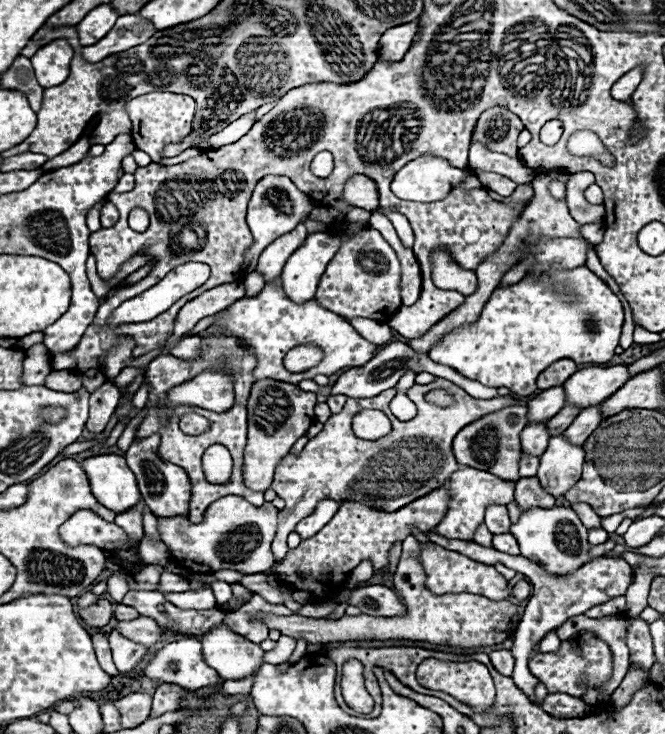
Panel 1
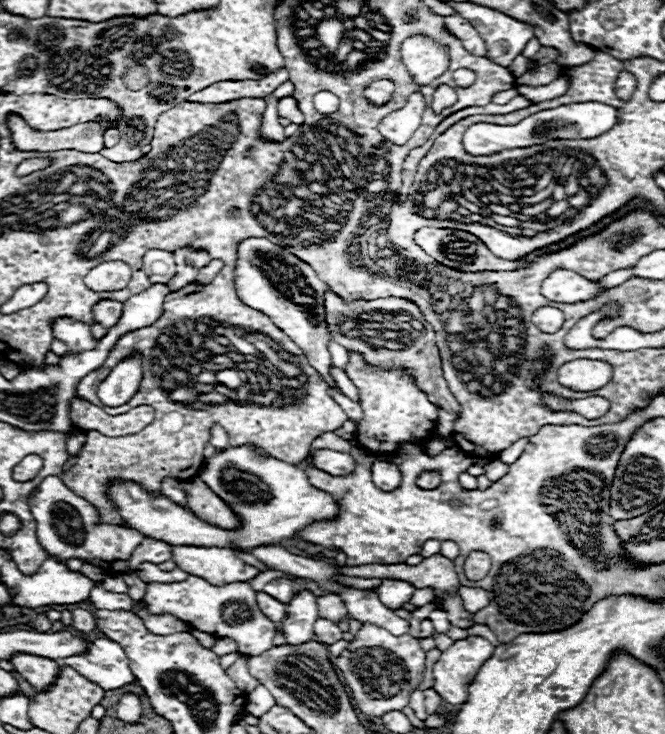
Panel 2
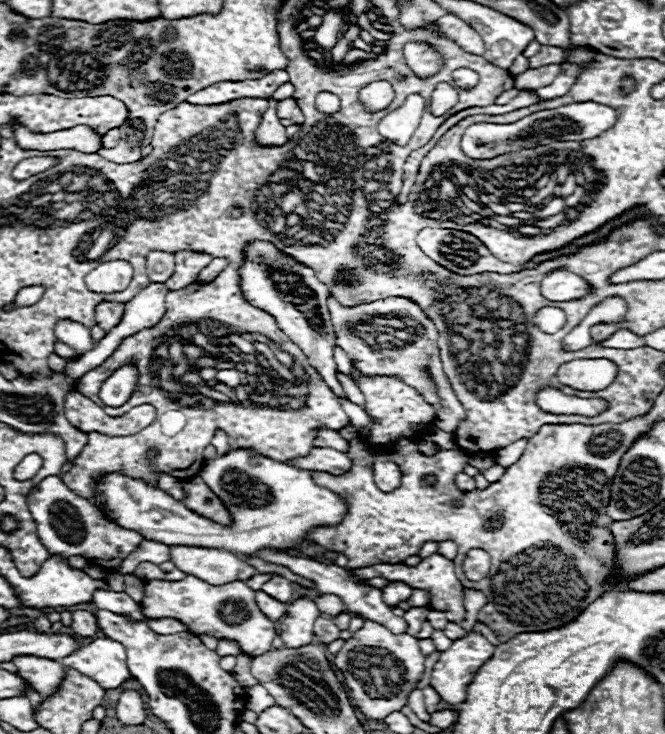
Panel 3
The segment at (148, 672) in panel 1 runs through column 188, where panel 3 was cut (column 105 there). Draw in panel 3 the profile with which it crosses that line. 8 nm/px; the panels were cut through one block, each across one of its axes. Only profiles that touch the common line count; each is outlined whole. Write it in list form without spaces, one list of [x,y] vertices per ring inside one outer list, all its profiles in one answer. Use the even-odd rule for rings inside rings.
[[[96,638],[78,652],[58,660],[64,668],[74,668],[80,674],[96,680],[102,688],[112,690],[132,680],[126,664],[126,650],[110,638]]]

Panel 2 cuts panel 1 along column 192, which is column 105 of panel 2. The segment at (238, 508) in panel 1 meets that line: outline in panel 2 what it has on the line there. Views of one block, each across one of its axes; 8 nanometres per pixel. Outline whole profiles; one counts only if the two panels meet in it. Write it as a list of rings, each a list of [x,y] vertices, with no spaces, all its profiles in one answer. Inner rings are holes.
[[[48,476],[28,498],[30,512],[36,520],[36,536],[42,548],[50,552],[56,560],[78,558],[86,564],[102,568],[105,572],[123,573],[125,562],[132,556],[136,546],[144,540],[144,534],[138,530],[128,530],[122,526],[104,524],[98,510],[76,496],[58,476]]]

